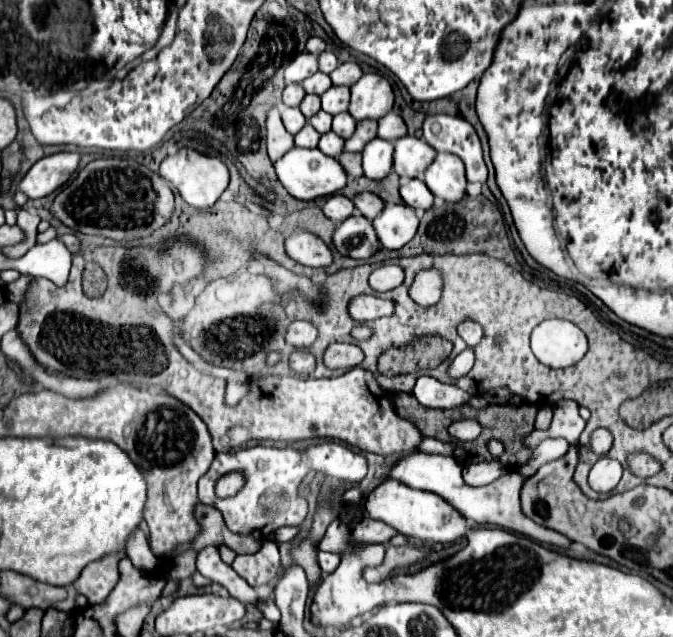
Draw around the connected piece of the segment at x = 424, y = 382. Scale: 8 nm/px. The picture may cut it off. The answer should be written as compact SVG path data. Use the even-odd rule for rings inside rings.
M420 376L417 379L413 395L420 404L438 406L444 410L466 404L476 397L476 395L470 395L468 392L460 390L454 384L444 384L444 382L438 382L436 378L430 378L430 376Z

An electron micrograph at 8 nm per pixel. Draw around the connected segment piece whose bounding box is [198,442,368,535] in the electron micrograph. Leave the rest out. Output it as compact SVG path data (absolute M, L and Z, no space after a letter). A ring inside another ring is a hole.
M336 442L308 446L302 452L294 450L294 448L254 446L254 448L244 448L238 452L232 450L226 454L216 454L212 466L198 482L198 498L202 504L216 506L222 512L226 526L238 534L249 535L255 530L256 534L274 534L282 526L300 526L302 524L304 512L306 512L306 502L304 502L304 498L296 496L296 490L308 472L324 472L342 482L360 482L364 480L366 470L368 470L368 464L360 454L356 454L348 446L342 446ZM230 470L248 472L248 484L236 496L218 498L214 492L216 480Z

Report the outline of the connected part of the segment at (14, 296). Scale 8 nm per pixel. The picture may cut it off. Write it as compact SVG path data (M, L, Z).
M20 276L16 282L8 284L6 286L6 298L16 302L16 304L20 304L24 300L24 294L26 294L26 288L28 288L30 280L32 280L30 276Z

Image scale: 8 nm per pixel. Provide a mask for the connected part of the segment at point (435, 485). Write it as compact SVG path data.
M412 452L412 454L402 456L390 468L388 478L398 480L398 482L402 482L402 484L406 484L410 488L428 490L428 492L434 492L434 494L442 496L444 500L448 500L470 522L502 526L506 530L526 534L526 536L530 536L530 538L534 538L534 540L538 540L542 544L550 544L550 546L556 546L556 548L570 548L570 544L572 544L564 534L558 534L554 530L538 526L536 522L532 522L530 518L526 518L522 514L522 510L520 510L520 488L522 488L526 476L520 476L520 472L510 472L506 476L500 476L498 480L494 480L488 486L472 488L472 486L464 484L464 480L462 480L462 466L452 456Z

